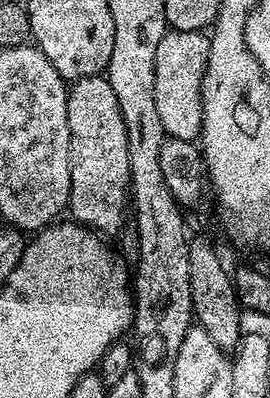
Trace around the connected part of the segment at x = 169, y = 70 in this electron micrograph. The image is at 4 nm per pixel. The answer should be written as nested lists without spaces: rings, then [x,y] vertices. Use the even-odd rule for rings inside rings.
[[[170,29],[159,40],[159,48],[155,52],[155,102],[159,108],[159,118],[163,120],[165,133],[170,138],[197,142],[201,133],[203,108],[201,107],[201,85],[209,59],[209,38],[199,30]]]

